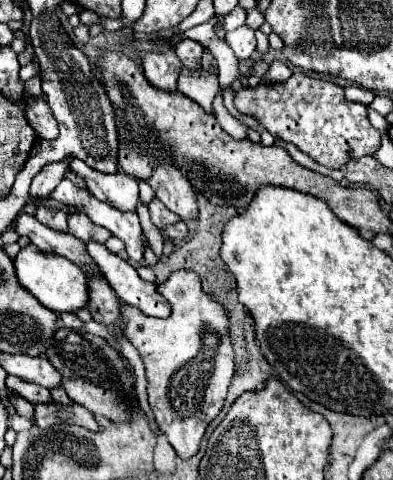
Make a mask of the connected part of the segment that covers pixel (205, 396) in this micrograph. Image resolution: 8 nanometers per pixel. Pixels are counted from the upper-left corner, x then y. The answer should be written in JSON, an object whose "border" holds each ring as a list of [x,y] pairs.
{"border":[[[173,271],[167,281],[157,285],[157,291],[169,301],[171,315],[167,319],[155,319],[121,303],[123,337],[139,351],[145,363],[149,405],[159,429],[177,455],[189,459],[199,451],[207,425],[219,415],[235,375],[229,313],[203,293],[199,275],[193,271]]]}

